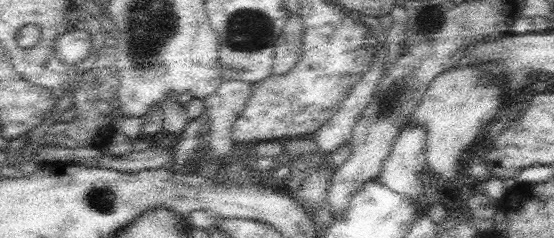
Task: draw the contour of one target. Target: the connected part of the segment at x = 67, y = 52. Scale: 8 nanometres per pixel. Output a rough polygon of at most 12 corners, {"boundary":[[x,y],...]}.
{"boundary":[[73,28],[57,38],[65,66],[87,58],[93,34]]}

